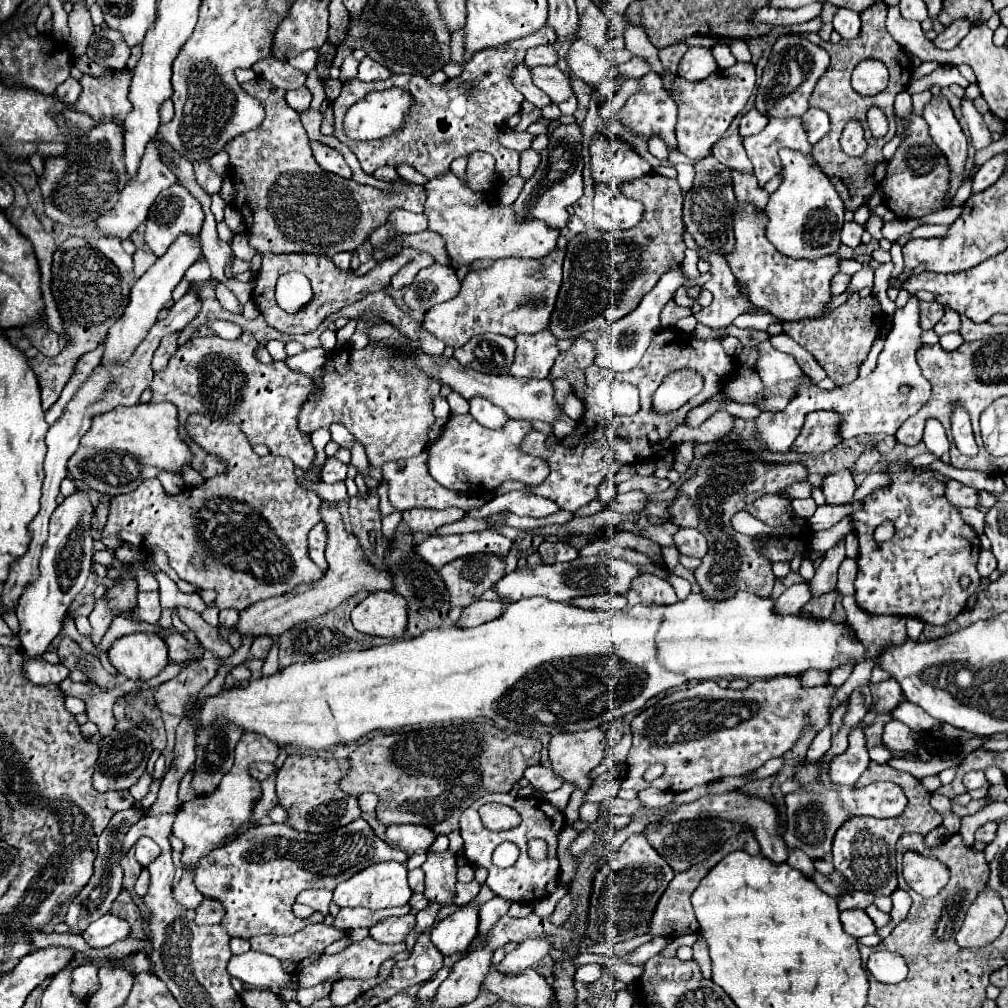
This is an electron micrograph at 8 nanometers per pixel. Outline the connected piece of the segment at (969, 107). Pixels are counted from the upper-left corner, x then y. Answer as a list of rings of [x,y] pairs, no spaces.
[[[962,99],[962,113],[964,113],[964,119],[966,119],[966,123],[968,123],[968,131],[970,131],[974,149],[980,151],[980,149],[988,147],[990,141],[992,141],[992,139],[990,139],[990,131],[988,131],[988,127],[984,125],[982,115],[974,109],[972,101]]]

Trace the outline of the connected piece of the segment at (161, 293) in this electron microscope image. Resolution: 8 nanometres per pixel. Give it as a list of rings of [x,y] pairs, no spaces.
[[[180,235],[180,239],[176,239],[176,243],[172,243],[168,253],[158,257],[158,261],[136,281],[136,285],[130,291],[130,303],[128,303],[124,315],[120,317],[120,321],[116,321],[112,325],[112,329],[106,335],[106,349],[104,349],[102,363],[116,363],[120,359],[126,359],[136,349],[136,343],[140,343],[140,339],[144,339],[144,335],[148,333],[148,327],[152,327],[152,323],[156,323],[158,313],[164,309],[164,303],[168,299],[172,299],[174,287],[180,283],[186,269],[198,257],[200,257],[200,239],[198,237],[192,239],[192,235]]]

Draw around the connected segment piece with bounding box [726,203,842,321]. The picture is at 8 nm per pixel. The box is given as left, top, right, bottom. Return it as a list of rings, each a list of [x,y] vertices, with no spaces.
[[[736,203],[734,205],[734,249],[728,253],[726,261],[738,279],[744,285],[748,299],[760,307],[770,311],[780,321],[802,321],[802,319],[818,319],[826,317],[832,311],[828,303],[832,299],[830,283],[832,277],[840,271],[840,255],[826,255],[820,259],[792,259],[782,255],[772,243],[766,239],[768,215],[764,209],[752,207],[752,203]]]

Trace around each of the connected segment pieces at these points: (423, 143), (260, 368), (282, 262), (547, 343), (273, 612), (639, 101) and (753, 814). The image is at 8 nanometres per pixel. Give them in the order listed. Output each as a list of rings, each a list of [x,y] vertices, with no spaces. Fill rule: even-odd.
[[[544,25],[540,31],[526,35],[524,39],[516,39],[502,47],[476,53],[464,65],[464,71],[456,79],[446,81],[444,85],[432,85],[426,77],[420,77],[420,75],[390,75],[388,79],[376,81],[376,83],[362,83],[358,79],[348,79],[342,83],[340,97],[332,103],[334,137],[350,147],[350,151],[358,157],[364,173],[368,175],[372,175],[378,167],[384,167],[384,165],[394,167],[398,163],[408,163],[426,179],[434,179],[436,175],[442,175],[444,171],[448,171],[454,159],[470,155],[472,151],[486,151],[494,155],[496,173],[502,179],[514,177],[518,175],[520,153],[504,149],[496,139],[498,129],[504,127],[508,117],[520,111],[520,105],[524,101],[520,91],[512,85],[512,71],[520,63],[524,63],[528,48],[552,45],[554,41],[556,41],[556,31]],[[390,87],[404,89],[412,95],[412,107],[406,115],[402,129],[382,139],[374,139],[366,143],[350,143],[350,139],[344,135],[344,129],[342,129],[344,111],[352,103],[356,103],[356,99],[362,99],[370,89],[390,89]]]
[[[248,331],[236,341],[192,337],[186,345],[178,347],[162,371],[154,373],[150,383],[152,403],[170,401],[176,405],[182,429],[190,413],[228,419],[244,431],[252,445],[262,443],[270,449],[270,455],[290,457],[296,467],[310,469],[314,447],[310,435],[298,429],[298,413],[310,393],[312,381],[302,373],[290,371],[282,361],[270,365],[260,363],[254,355],[256,345],[258,341]]]
[[[402,249],[400,253],[396,253],[392,259],[382,261],[380,265],[376,265],[370,273],[356,277],[350,269],[348,271],[340,271],[330,257],[326,255],[316,255],[316,253],[288,253],[288,255],[276,255],[276,253],[266,253],[262,259],[262,269],[260,269],[260,277],[258,283],[254,287],[254,303],[260,309],[260,313],[266,317],[270,327],[276,327],[278,331],[284,331],[288,335],[296,335],[296,333],[312,333],[330,313],[340,311],[344,305],[352,305],[358,299],[366,297],[368,293],[380,291],[384,287],[390,285],[390,279],[394,273],[398,273],[408,259],[412,259],[414,255],[418,255],[418,251],[414,249]],[[288,271],[300,271],[304,273],[310,283],[312,289],[316,289],[316,299],[312,299],[312,303],[308,303],[308,307],[304,307],[304,311],[298,311],[296,315],[288,315],[286,311],[280,311],[280,307],[276,307],[276,299],[274,299],[274,285],[276,279]]]
[[[544,329],[536,335],[516,335],[514,341],[516,353],[508,373],[520,379],[546,379],[558,357],[554,335]]]
[[[322,507],[322,521],[328,523],[328,547],[326,547],[326,561],[328,561],[328,569],[326,573],[314,581],[314,583],[302,583],[300,587],[292,589],[290,593],[284,593],[280,597],[272,597],[272,599],[264,599],[260,603],[254,603],[252,607],[240,611],[240,621],[238,621],[238,631],[242,635],[282,635],[284,631],[288,631],[290,627],[308,621],[308,619],[316,619],[320,615],[324,615],[326,611],[338,607],[342,601],[346,601],[348,597],[356,595],[360,589],[366,591],[392,591],[392,575],[384,569],[378,571],[374,569],[362,549],[356,543],[356,537],[350,535],[344,529],[342,523],[342,515],[338,513],[336,507]]]
[[[646,73],[642,79],[640,79],[640,87],[634,95],[630,95],[624,103],[624,107],[618,111],[618,115],[614,119],[608,119],[608,125],[612,123],[622,123],[624,127],[628,127],[634,135],[642,137],[644,141],[648,141],[650,137],[658,135],[668,149],[676,149],[678,143],[676,143],[676,119],[678,119],[678,105],[672,101],[672,97],[664,91],[660,79],[656,79],[656,75],[652,73]]]
[[[730,791],[730,793],[724,793],[724,795],[704,795],[702,799],[698,799],[694,803],[680,805],[670,817],[664,819],[664,823],[680,823],[680,821],[688,821],[688,819],[698,819],[698,817],[734,819],[736,823],[744,823],[744,825],[748,825],[754,831],[756,841],[760,843],[762,855],[766,859],[770,859],[776,865],[786,863],[786,859],[788,859],[788,849],[784,847],[784,839],[776,833],[778,813],[776,813],[776,809],[770,803],[764,803],[764,799],[752,799],[748,795],[740,795],[738,791]]]

